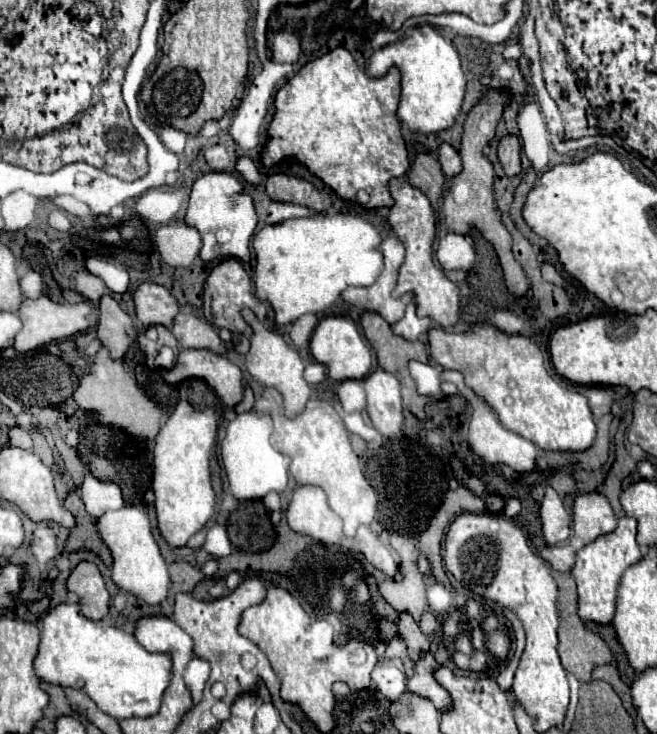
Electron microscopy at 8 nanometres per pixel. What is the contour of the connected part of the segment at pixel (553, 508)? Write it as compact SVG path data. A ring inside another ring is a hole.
M547 485L545 487L545 499L541 501L541 525L543 525L543 539L547 541L547 545L557 545L563 543L565 539L569 539L571 535L571 517L563 507L561 497L557 495L557 491Z

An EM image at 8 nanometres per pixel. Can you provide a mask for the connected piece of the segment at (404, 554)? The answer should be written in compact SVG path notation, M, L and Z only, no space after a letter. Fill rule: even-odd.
M409 537L393 543L397 543L399 555L401 555L401 567L399 567L401 577L383 581L379 585L379 593L399 613L409 611L413 619L419 619L427 607L427 599L425 599L425 581L417 569L415 543Z

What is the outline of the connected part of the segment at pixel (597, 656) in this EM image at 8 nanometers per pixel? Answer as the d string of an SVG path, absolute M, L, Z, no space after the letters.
M555 575L557 577L557 585L559 585L559 595L557 595L557 611L559 611L559 629L557 629L557 637L559 637L559 657L561 663L565 667L565 671L573 673L579 681L589 681L591 679L591 671L595 665L605 665L613 659L607 643L593 631L587 631L585 625L581 623L579 615L577 615L577 591L575 591L575 581L571 577L571 587L565 575Z

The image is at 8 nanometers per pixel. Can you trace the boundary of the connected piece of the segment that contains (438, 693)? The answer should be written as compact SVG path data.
M425 653L423 659L417 661L415 673L407 679L407 689L417 691L417 695L425 695L427 699L433 699L441 711L447 711L451 707L449 693L433 679L433 667L437 667L437 661L433 653Z

